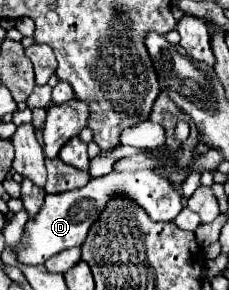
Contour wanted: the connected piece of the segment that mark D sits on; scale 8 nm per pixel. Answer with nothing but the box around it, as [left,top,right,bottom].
[17,171,183,265]

